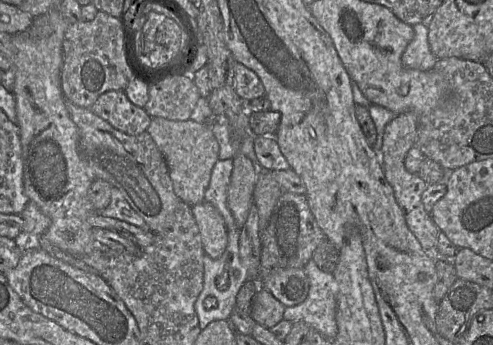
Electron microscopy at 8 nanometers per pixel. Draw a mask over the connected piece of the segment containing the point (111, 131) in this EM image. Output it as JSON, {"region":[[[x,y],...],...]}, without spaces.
{"region":[[[66,99],[65,104],[79,131],[80,154],[92,168],[95,178],[116,187],[132,209],[144,219],[146,228],[152,233],[170,228],[181,200],[174,193],[165,158],[148,131],[139,135],[127,135],[91,109],[79,107]]]}

